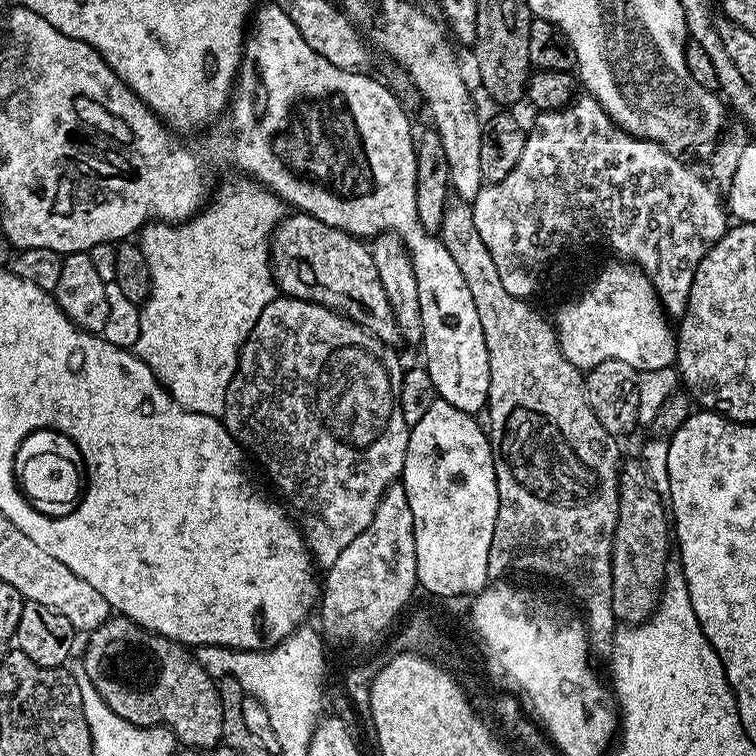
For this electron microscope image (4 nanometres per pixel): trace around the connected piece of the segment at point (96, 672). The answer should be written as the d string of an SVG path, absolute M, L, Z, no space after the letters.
M116 614L98 626L87 637L88 653L84 656L84 668L92 672L96 679L95 691L109 704L109 708L124 716L138 727L164 725L175 734L184 748L211 750L224 739L224 719L222 706L225 697L216 689L217 681L200 667L195 655L185 645L177 644L159 636L157 632L147 632L140 624Z

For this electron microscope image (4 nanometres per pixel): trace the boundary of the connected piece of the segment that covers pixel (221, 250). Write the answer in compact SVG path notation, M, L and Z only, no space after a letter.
M248 178L241 181L240 185L222 185L216 192L216 201L192 219L149 222L138 233L142 254L149 263L152 290L140 310L140 333L134 351L147 362L176 403L191 412L217 418L223 417L226 390L236 373L240 349L262 310L278 296L272 270L272 235L286 215L286 205L263 184Z

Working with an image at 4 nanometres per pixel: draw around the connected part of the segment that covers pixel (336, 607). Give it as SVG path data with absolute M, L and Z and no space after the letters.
M403 483L392 484L384 491L370 526L366 526L366 530L338 554L334 566L326 569L325 576L328 577L322 580L319 627L329 641L372 644L395 622L396 615L407 606L412 591L418 588L414 514L410 514L410 502Z

